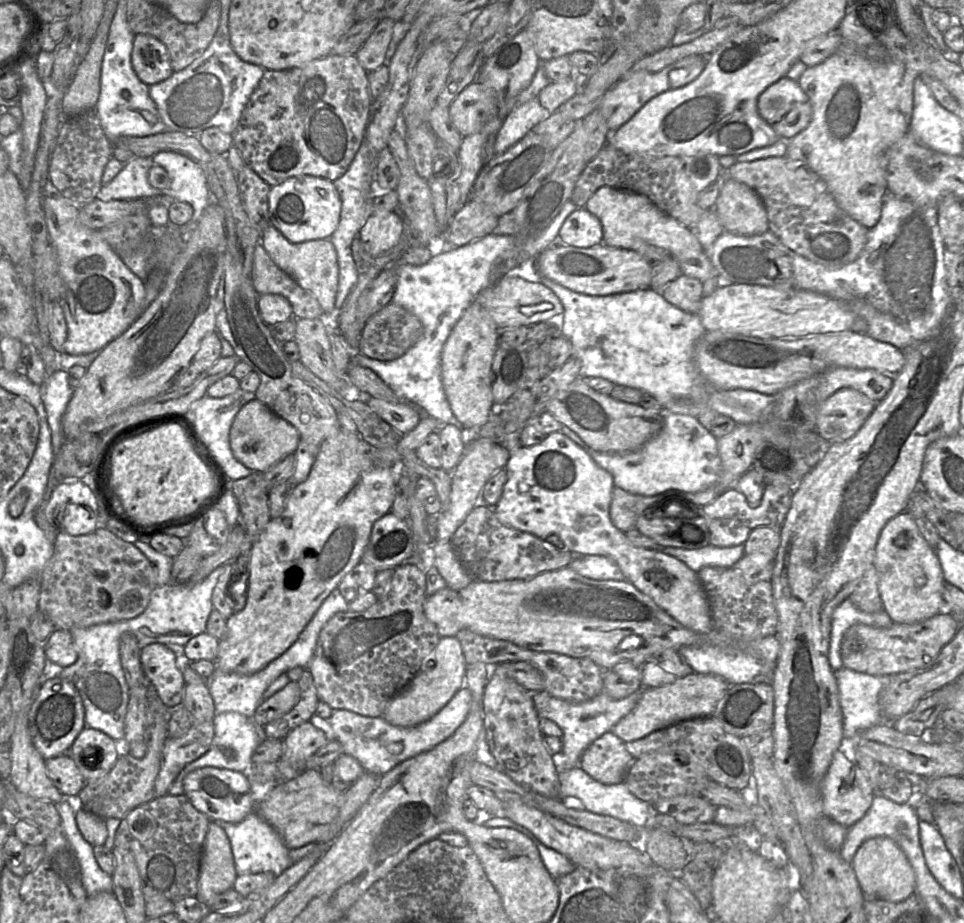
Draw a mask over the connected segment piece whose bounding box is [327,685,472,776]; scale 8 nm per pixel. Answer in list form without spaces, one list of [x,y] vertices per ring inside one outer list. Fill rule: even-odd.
[[[464,685],[433,717],[412,727],[395,726],[382,717],[368,717],[349,710],[335,709],[327,720],[329,737],[339,741],[343,752],[356,758],[365,771],[384,776],[407,759],[434,748],[453,735],[465,721],[471,701],[471,691]]]

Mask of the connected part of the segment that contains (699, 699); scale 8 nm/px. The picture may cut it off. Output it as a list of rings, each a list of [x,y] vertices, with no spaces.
[[[693,672],[668,685],[644,688],[634,709],[617,722],[610,732],[626,743],[644,738],[656,730],[677,722],[709,717],[730,686],[719,676]]]

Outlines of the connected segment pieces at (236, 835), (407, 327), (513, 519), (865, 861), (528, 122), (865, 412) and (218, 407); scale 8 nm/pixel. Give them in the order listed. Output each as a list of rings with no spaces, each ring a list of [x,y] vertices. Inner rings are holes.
[[[256,812],[249,814],[239,823],[215,822],[219,824],[229,838],[237,875],[272,872],[279,876],[292,863],[300,861],[313,850],[318,850],[319,845],[315,843],[309,843],[300,848],[289,850],[276,830]]]
[[[389,303],[373,314],[361,334],[359,353],[379,361],[392,361],[404,355],[424,334],[420,320],[401,306]]]
[[[554,432],[546,435],[538,445],[517,447],[511,451],[505,470],[507,481],[501,498],[493,507],[501,523],[535,535],[551,544],[552,541],[548,540],[548,537],[557,535],[566,550],[571,553],[580,553],[584,556],[599,555],[611,559],[620,568],[625,580],[649,596],[685,628],[700,634],[708,634],[714,630],[709,601],[697,573],[662,550],[653,551],[633,545],[625,533],[612,524],[609,513],[612,491],[615,487],[612,475],[600,468],[580,446],[566,435]]]
[[[888,837],[866,840],[851,862],[858,883],[866,897],[888,902],[901,902],[915,893],[915,873],[902,849]]]
[[[537,99],[530,100],[511,111],[497,133],[494,155],[506,152],[520,141],[532,128],[544,120],[548,112]]]
[[[842,388],[820,404],[817,431],[829,444],[845,441],[859,431],[876,404],[858,390]]]
[[[240,388],[224,398],[211,398],[205,395],[193,403],[188,411],[193,418],[198,434],[220,462],[230,481],[244,478],[253,472],[234,457],[230,447],[230,429],[240,409],[254,399],[256,399],[255,393]]]

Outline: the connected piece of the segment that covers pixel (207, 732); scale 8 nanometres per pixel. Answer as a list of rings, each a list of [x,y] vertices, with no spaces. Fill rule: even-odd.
[[[213,721],[192,725],[180,738],[167,737],[162,751],[160,770],[154,784],[155,798],[168,794],[171,785],[185,766],[211,748],[213,738]]]

